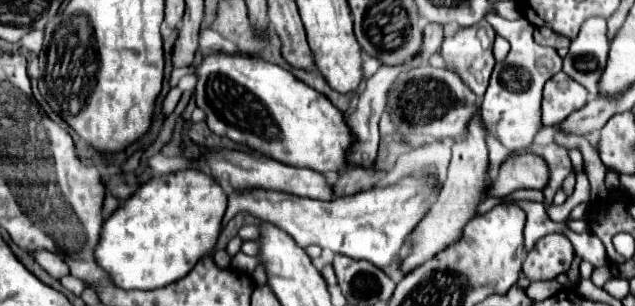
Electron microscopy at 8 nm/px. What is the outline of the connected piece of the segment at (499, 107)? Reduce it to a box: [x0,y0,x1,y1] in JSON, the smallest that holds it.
[482,17,562,151]

